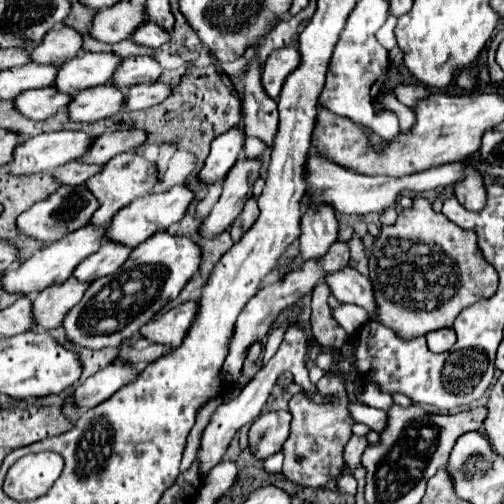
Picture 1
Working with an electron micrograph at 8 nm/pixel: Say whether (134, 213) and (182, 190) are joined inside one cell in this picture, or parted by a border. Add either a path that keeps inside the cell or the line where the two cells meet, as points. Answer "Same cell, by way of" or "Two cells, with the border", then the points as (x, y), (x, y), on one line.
Same cell, by way of (158, 205)

